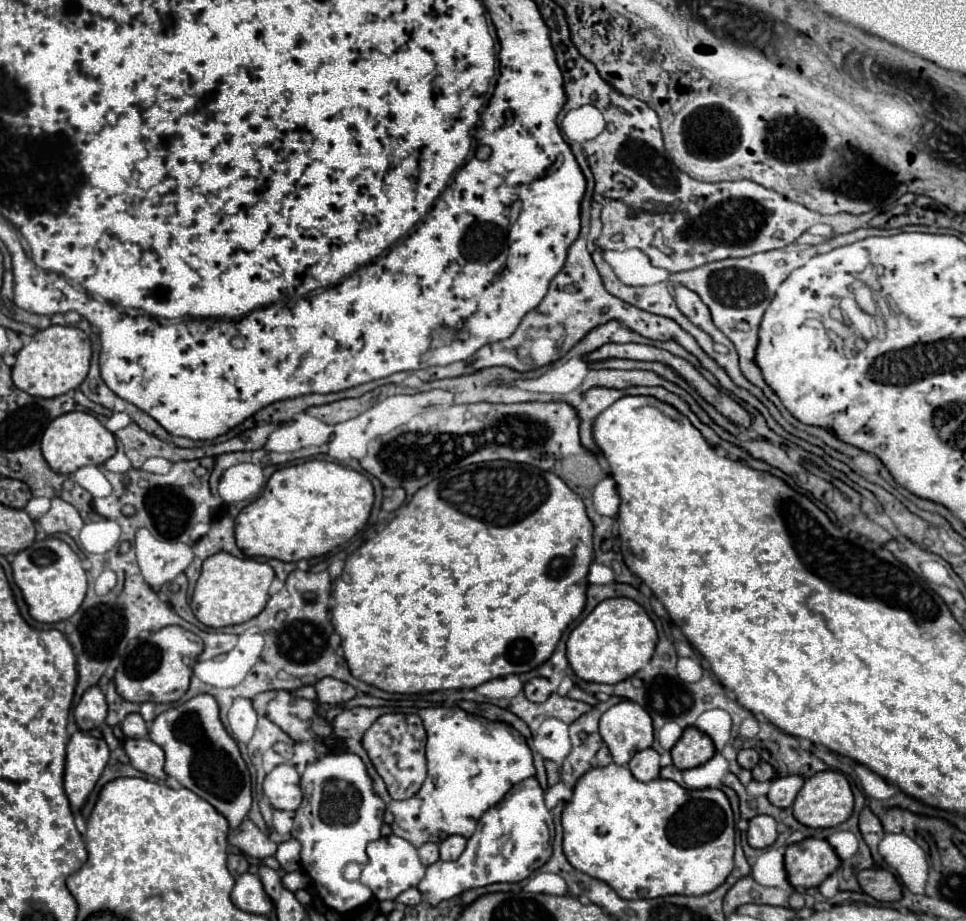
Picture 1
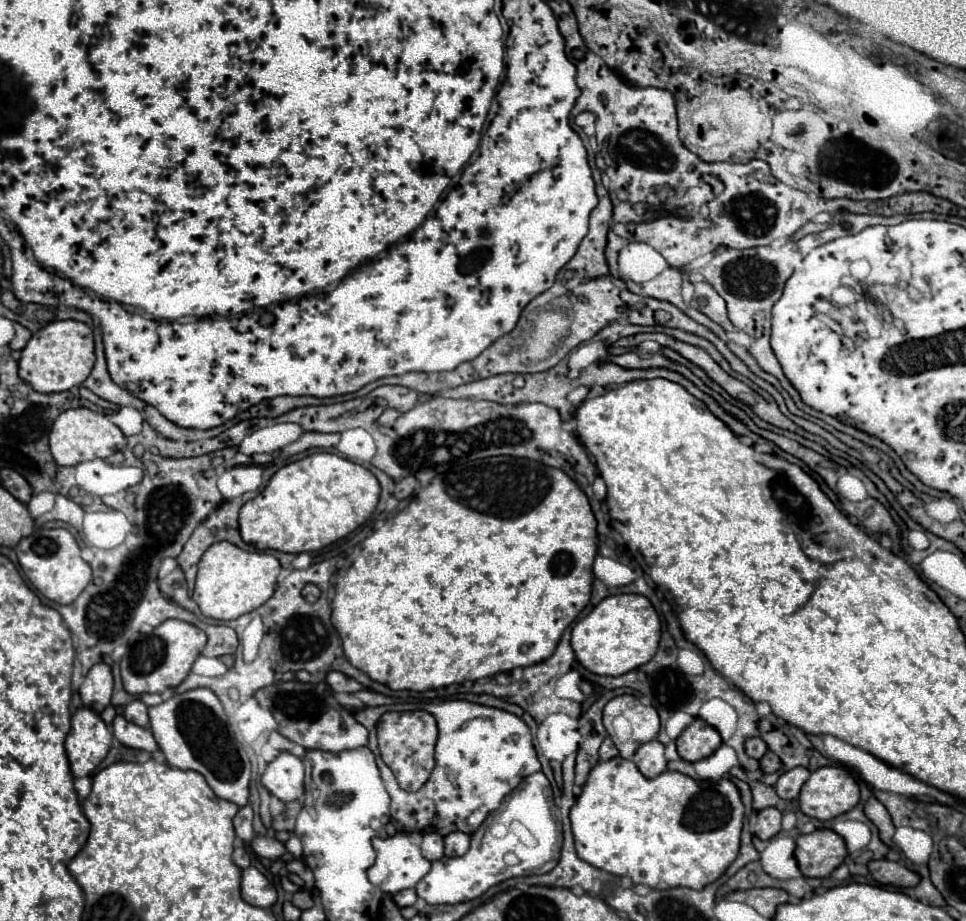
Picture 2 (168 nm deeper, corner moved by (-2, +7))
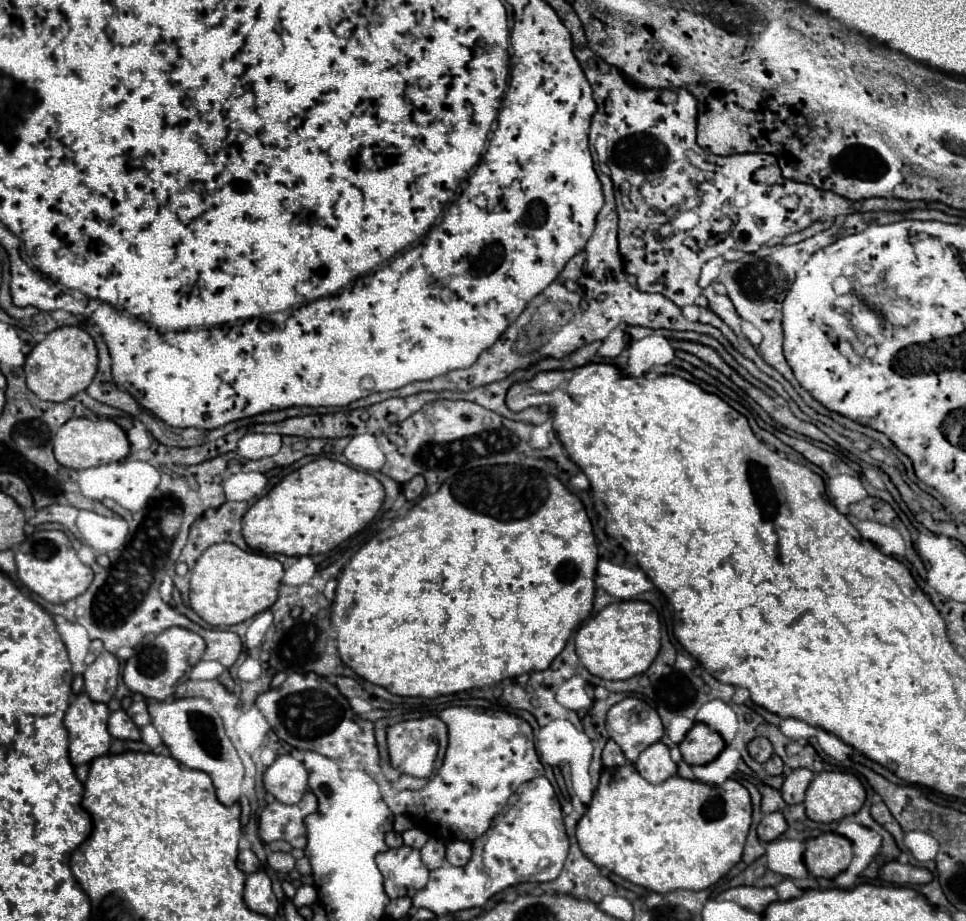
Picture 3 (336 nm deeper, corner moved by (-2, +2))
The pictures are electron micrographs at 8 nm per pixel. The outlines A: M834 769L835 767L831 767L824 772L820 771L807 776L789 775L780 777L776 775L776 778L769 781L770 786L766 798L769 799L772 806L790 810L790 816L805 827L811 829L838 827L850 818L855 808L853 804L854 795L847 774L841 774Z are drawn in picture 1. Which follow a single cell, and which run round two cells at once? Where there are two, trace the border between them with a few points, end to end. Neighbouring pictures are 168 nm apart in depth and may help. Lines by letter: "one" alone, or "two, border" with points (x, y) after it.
A: two, border (805, 776), (801, 787), (792, 801), (790, 810)

